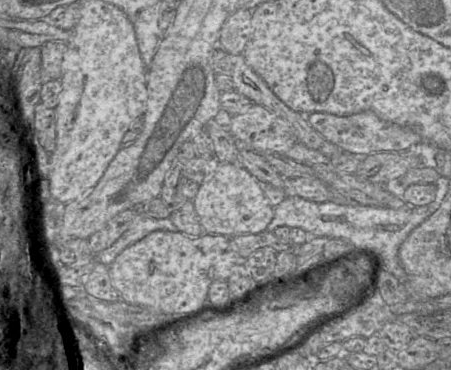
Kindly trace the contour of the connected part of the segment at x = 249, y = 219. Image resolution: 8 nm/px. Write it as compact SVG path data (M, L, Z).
M219 163L216 170L200 184L192 202L205 233L212 235L235 237L265 232L274 216L274 208L265 196L263 184L237 163Z

